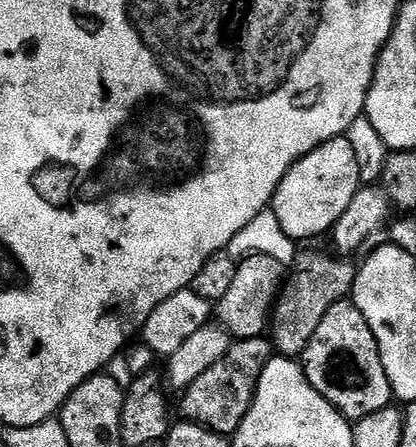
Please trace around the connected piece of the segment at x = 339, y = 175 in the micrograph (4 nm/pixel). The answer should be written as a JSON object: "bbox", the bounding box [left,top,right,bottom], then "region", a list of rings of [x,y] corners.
{"bbox":[270,135,362,241],"region":[[[347,135],[336,136],[332,140],[327,140],[324,144],[319,144],[310,154],[295,160],[290,166],[290,170],[282,178],[278,190],[272,195],[270,211],[282,222],[282,230],[294,241],[312,240],[315,236],[331,233],[336,227],[338,218],[346,214],[346,206],[354,202],[354,194],[362,187],[359,176],[358,159],[353,147],[348,141]]]}

